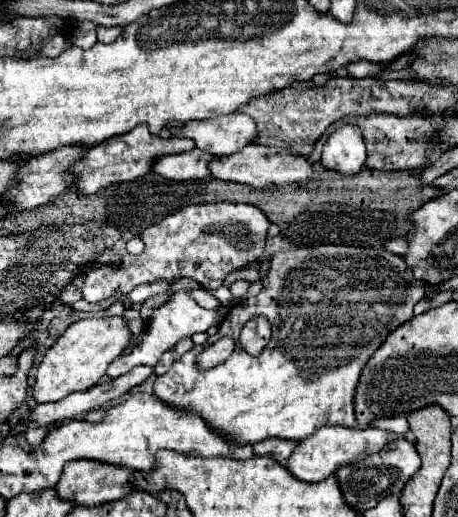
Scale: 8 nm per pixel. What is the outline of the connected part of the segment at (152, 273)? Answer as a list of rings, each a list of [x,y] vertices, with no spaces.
[[[214,202],[184,206],[140,234],[146,242],[146,250],[142,254],[122,256],[120,266],[102,264],[92,268],[84,278],[82,298],[96,304],[116,292],[128,294],[134,286],[172,278],[192,278],[203,287],[216,290],[222,286],[226,274],[262,256],[268,226],[270,222],[264,212],[250,204]]]

